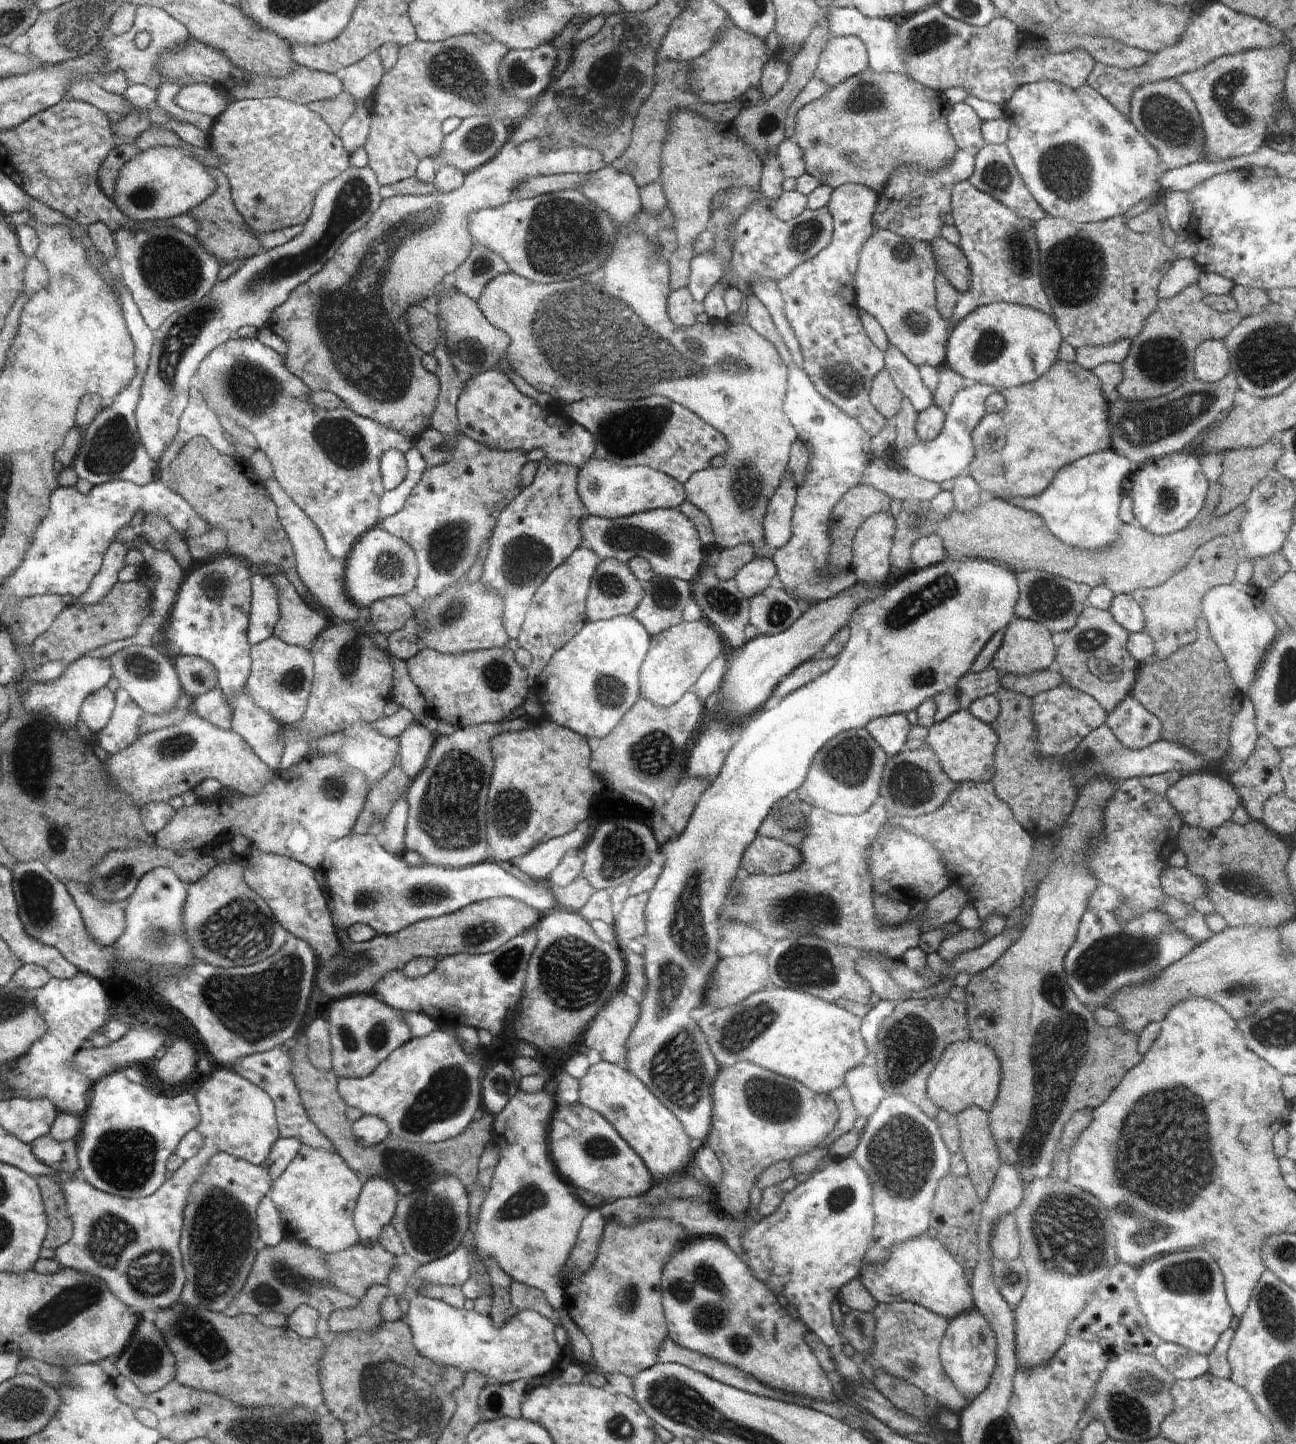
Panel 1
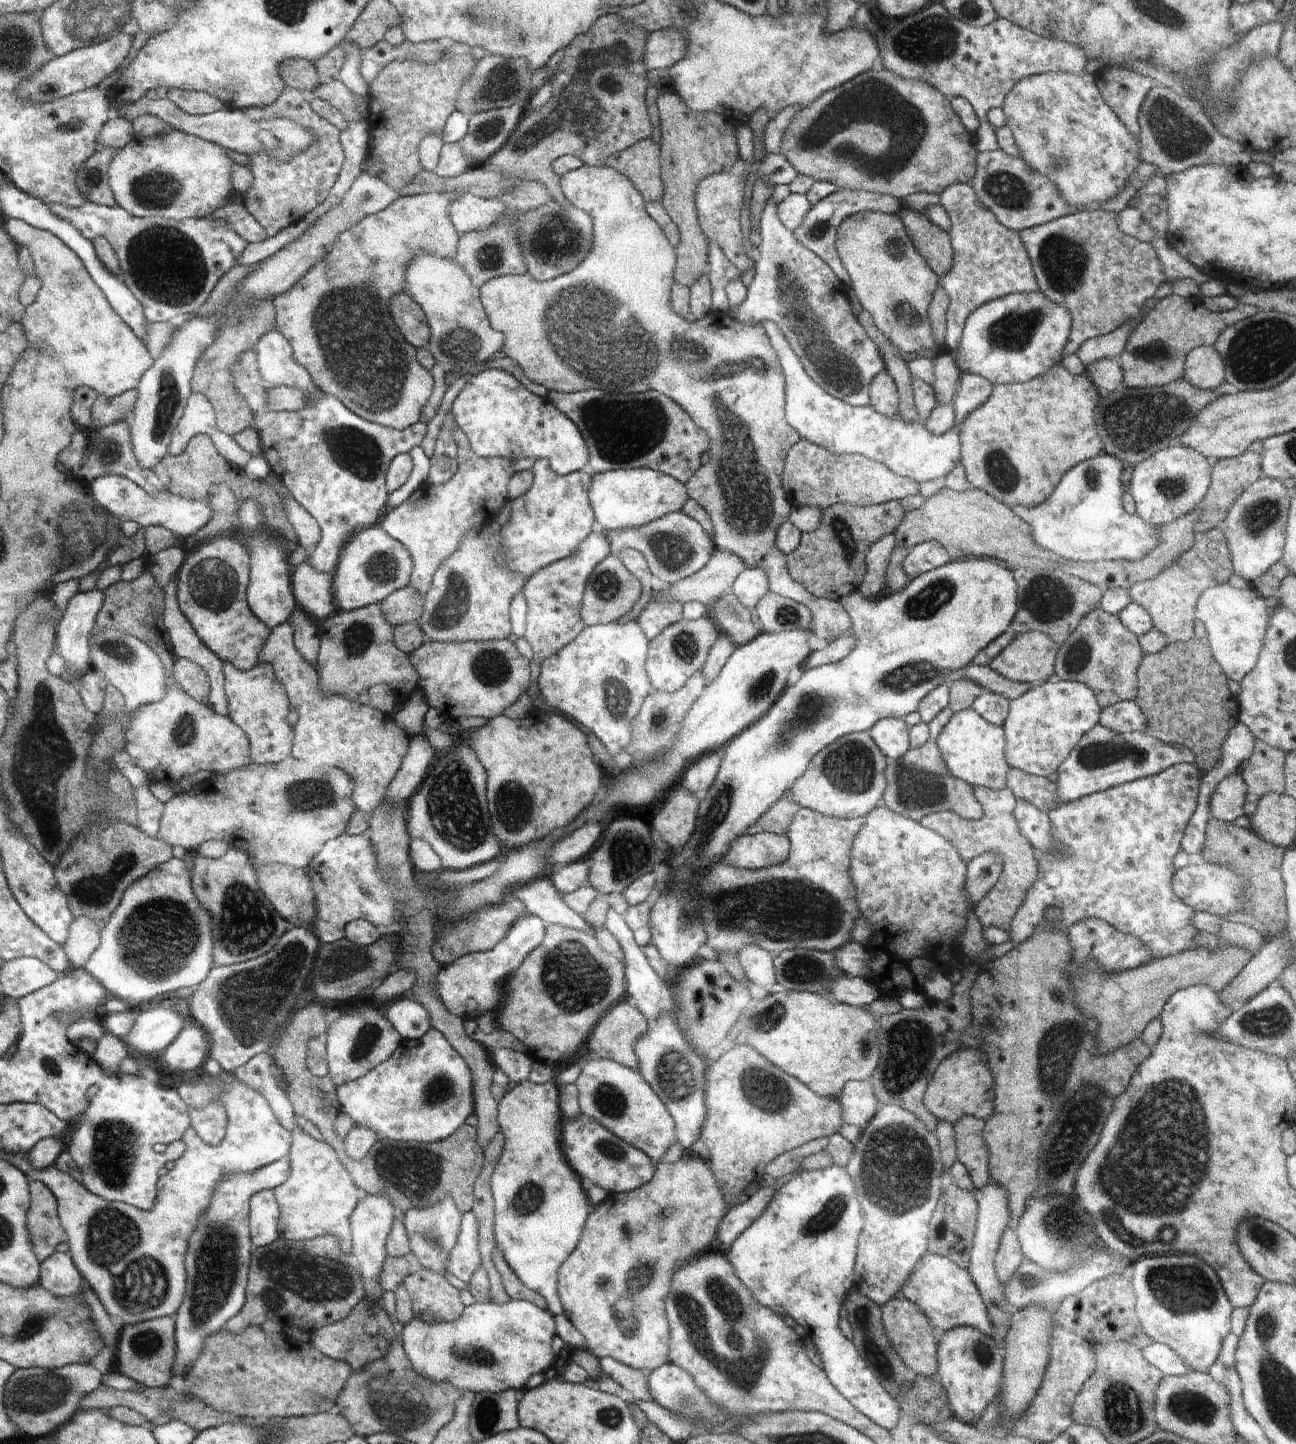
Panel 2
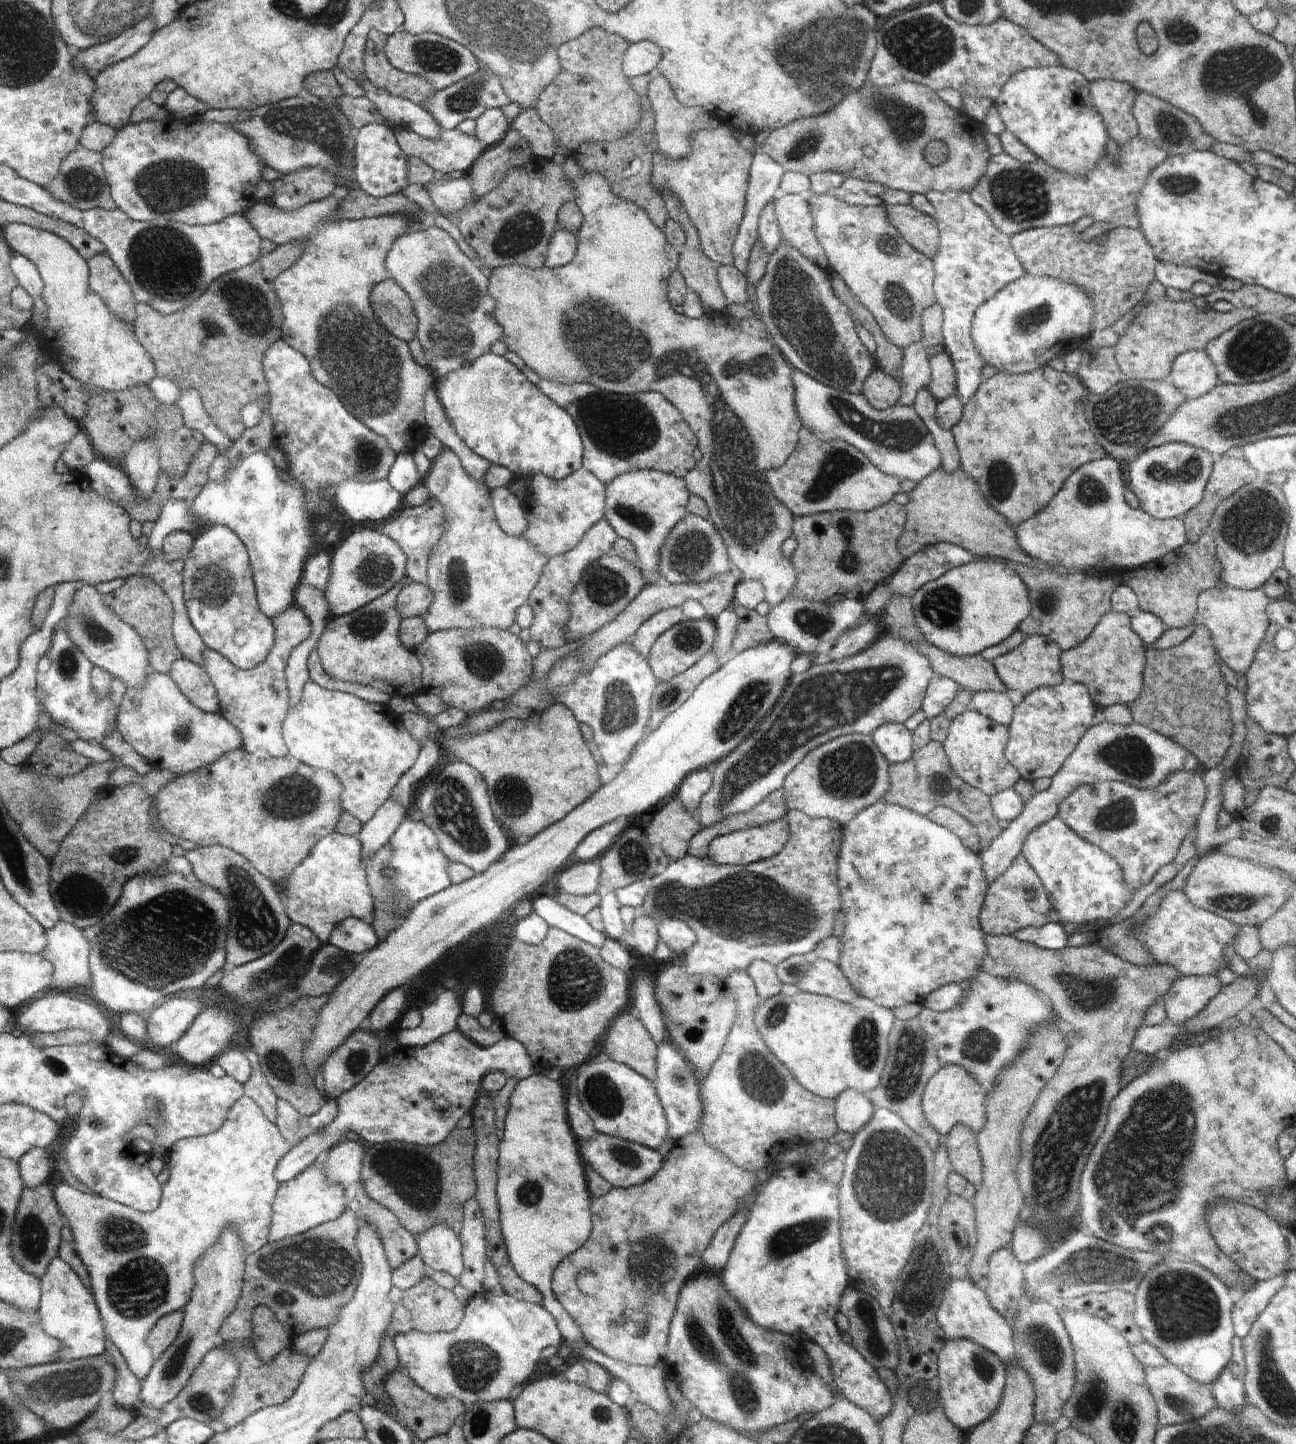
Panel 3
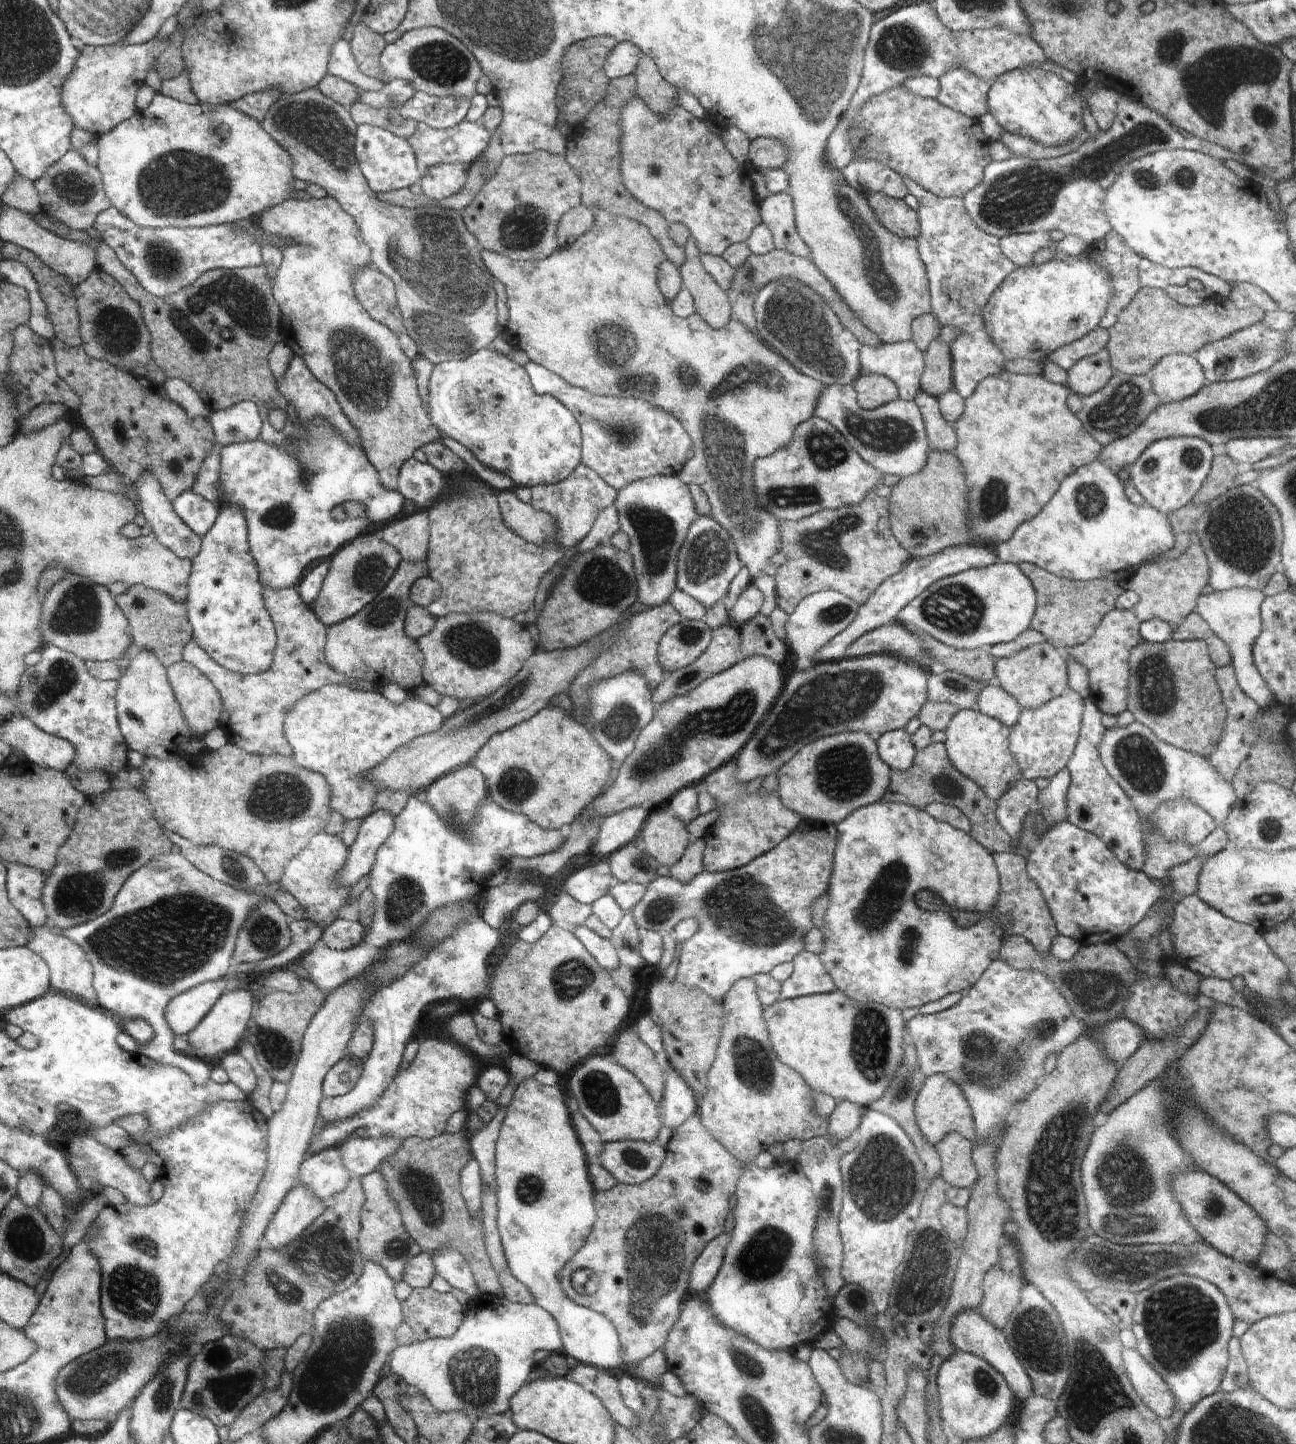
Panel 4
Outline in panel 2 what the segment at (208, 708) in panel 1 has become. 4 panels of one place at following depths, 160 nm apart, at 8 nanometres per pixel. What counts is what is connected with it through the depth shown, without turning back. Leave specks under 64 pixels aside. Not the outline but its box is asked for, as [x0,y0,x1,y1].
[160,578,228,716]

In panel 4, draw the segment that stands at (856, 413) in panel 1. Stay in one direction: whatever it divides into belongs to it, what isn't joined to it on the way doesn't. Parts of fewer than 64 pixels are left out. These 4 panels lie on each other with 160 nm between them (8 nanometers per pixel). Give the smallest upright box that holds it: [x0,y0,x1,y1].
[753,277,862,385]

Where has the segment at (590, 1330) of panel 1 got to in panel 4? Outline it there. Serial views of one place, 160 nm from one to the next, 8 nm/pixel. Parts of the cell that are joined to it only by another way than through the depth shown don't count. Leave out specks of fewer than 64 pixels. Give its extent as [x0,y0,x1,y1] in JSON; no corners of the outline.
[559,1112,741,1365]

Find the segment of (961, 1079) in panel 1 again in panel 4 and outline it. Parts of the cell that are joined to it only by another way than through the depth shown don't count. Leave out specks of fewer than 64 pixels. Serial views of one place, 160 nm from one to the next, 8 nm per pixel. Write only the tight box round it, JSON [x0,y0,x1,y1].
[914,1073,977,1146]

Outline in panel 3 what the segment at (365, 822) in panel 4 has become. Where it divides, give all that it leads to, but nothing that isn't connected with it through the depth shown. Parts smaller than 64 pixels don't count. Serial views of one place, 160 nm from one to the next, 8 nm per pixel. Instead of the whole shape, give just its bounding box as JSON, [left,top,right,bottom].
[355,798,407,860]

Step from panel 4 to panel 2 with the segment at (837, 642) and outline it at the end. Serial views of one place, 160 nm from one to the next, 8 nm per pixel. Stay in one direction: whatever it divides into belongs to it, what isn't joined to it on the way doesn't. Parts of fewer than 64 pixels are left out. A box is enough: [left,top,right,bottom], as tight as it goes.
[902,541,954,579]

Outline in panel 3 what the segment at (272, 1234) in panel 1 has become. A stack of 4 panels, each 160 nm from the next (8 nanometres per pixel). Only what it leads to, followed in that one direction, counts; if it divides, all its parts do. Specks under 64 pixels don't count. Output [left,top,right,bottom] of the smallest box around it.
[51,1095,290,1380]

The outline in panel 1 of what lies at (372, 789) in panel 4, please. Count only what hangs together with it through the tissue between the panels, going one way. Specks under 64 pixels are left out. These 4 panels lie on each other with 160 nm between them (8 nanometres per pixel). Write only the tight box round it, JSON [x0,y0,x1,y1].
[246,636,399,790]

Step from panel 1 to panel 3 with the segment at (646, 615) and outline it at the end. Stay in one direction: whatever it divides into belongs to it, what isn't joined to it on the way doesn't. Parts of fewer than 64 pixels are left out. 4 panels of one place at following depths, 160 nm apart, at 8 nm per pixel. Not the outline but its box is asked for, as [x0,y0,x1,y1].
[631,607,688,660]

